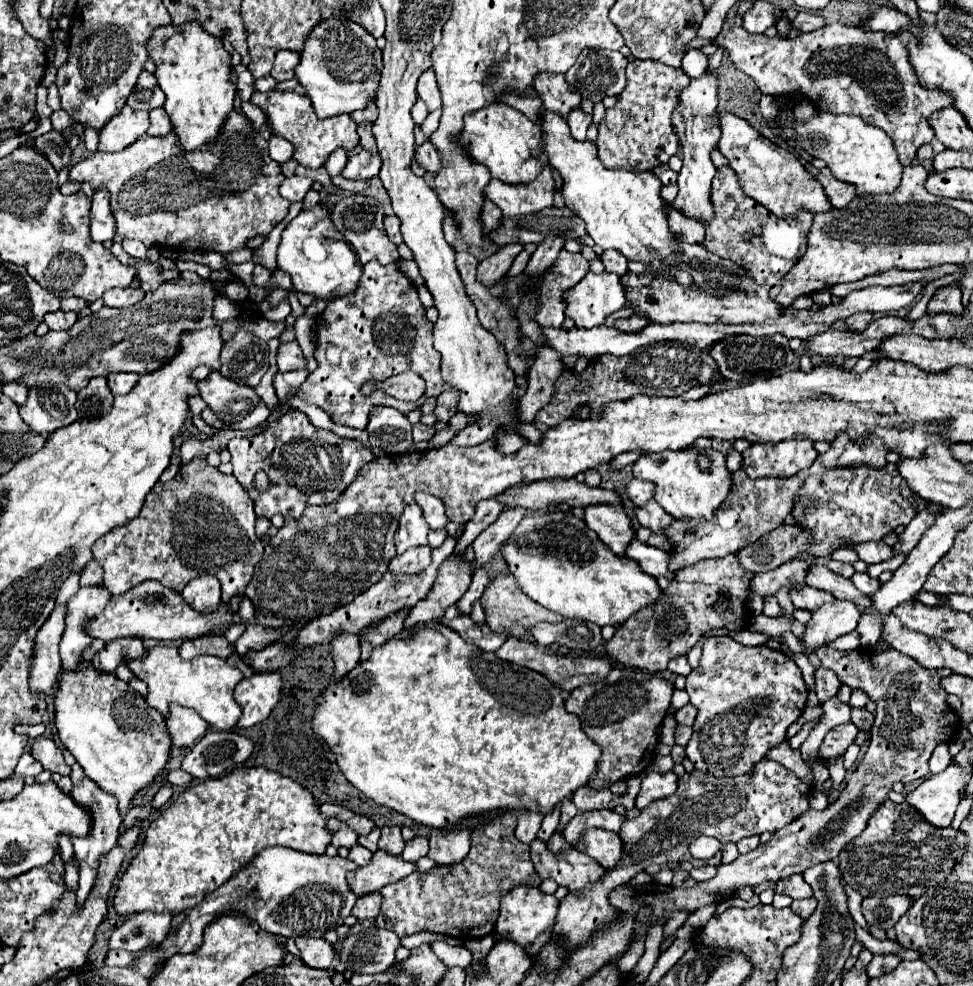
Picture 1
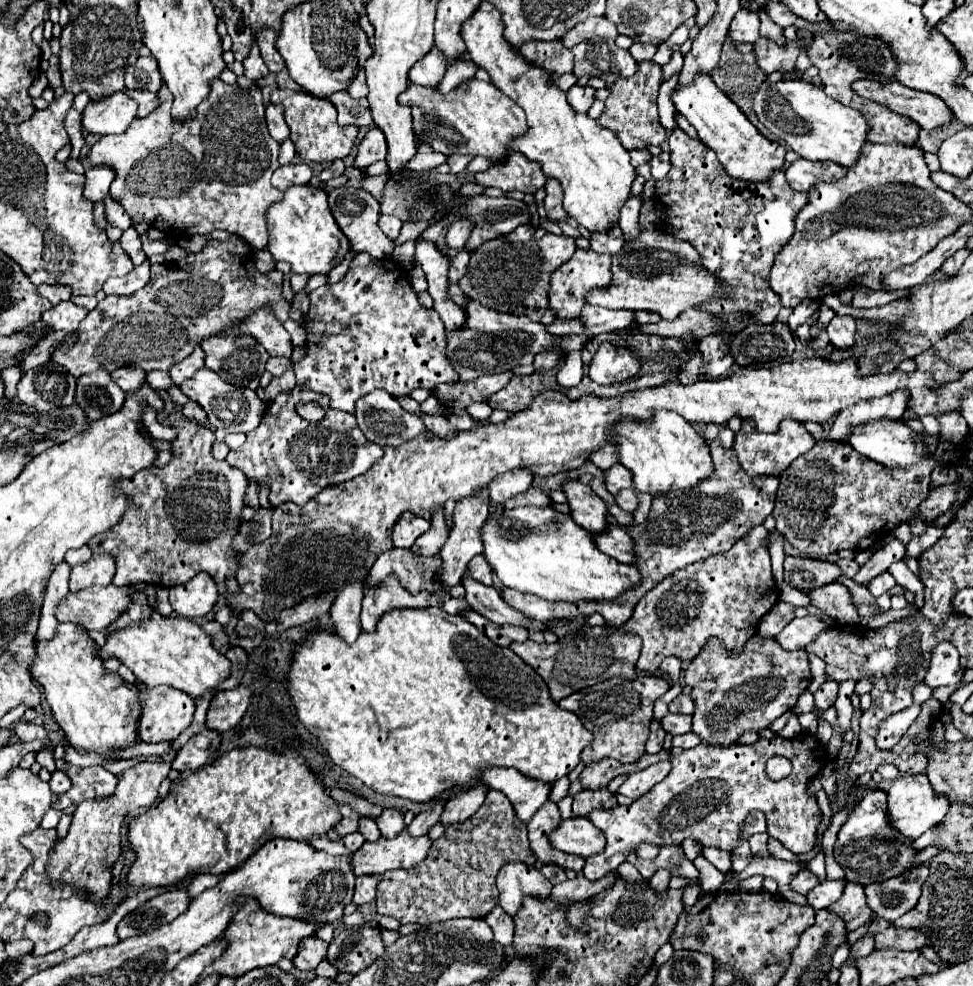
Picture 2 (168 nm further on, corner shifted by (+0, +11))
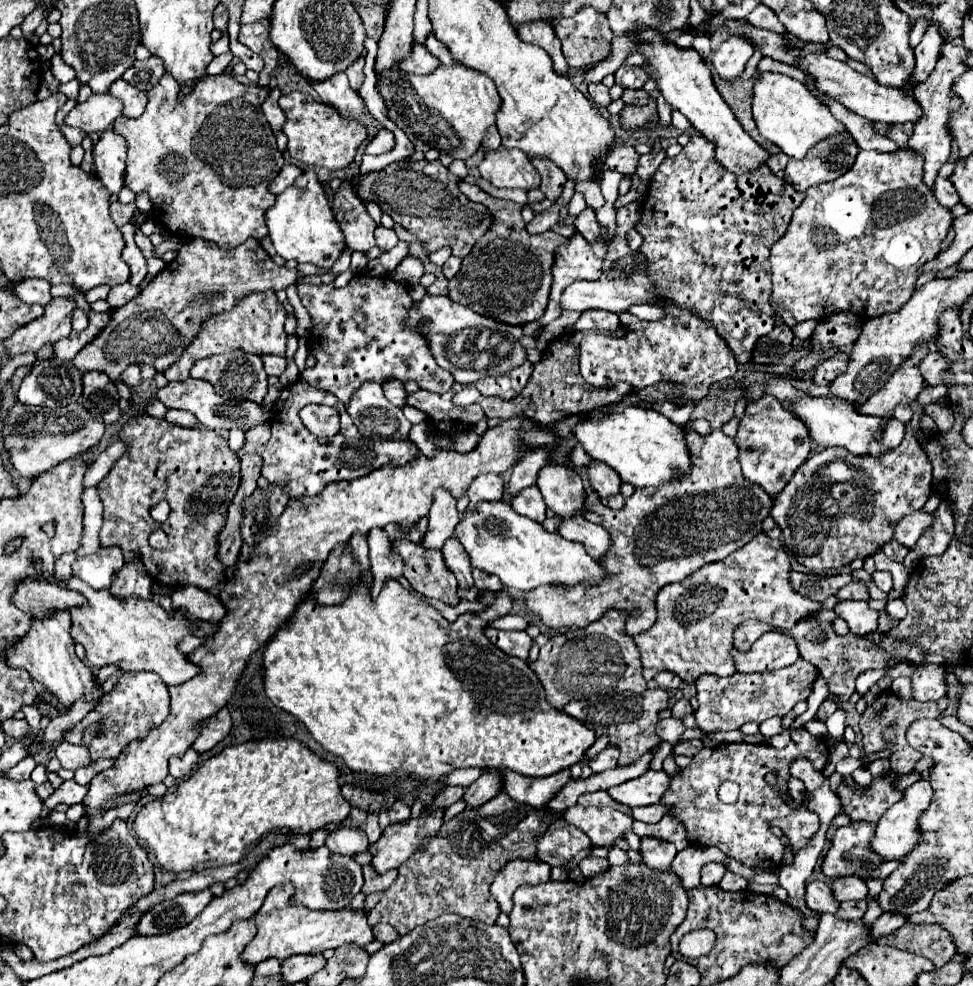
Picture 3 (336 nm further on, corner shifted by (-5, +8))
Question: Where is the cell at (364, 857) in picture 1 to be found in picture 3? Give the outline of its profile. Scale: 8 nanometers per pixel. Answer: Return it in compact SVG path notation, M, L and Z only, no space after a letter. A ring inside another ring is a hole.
M339 828L335 832L331 832L327 836L327 842L325 846L331 850L331 852L339 852L339 854L345 854L345 856L353 856L353 854L359 854L359 852L365 852L369 842L367 842L367 836L363 834L361 828Z

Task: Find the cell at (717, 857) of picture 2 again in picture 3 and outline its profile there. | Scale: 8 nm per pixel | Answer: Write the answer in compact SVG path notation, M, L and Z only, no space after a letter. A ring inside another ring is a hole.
M709 862L701 870L701 884L705 884L705 886L719 884L721 878L725 876L725 872L727 872L725 864L721 864L721 862Z

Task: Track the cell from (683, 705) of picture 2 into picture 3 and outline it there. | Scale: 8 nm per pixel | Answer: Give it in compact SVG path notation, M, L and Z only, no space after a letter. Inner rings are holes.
M681 698L681 700L677 700L677 702L673 704L671 712L673 712L675 718L685 718L685 716L693 714L693 708L691 708L691 704L689 704L687 698Z

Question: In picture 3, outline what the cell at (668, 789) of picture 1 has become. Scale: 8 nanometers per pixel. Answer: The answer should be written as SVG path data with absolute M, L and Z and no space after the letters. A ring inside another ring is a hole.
M647 770L643 776L627 780L625 784L609 788L609 796L631 808L657 804L661 794L669 788L669 774L665 770Z

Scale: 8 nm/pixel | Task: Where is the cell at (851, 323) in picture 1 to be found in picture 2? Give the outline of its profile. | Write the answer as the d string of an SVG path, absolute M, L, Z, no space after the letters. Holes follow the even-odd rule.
M836 315L828 325L830 343L842 351L854 347L854 333L856 333L856 319L852 319L852 317Z

